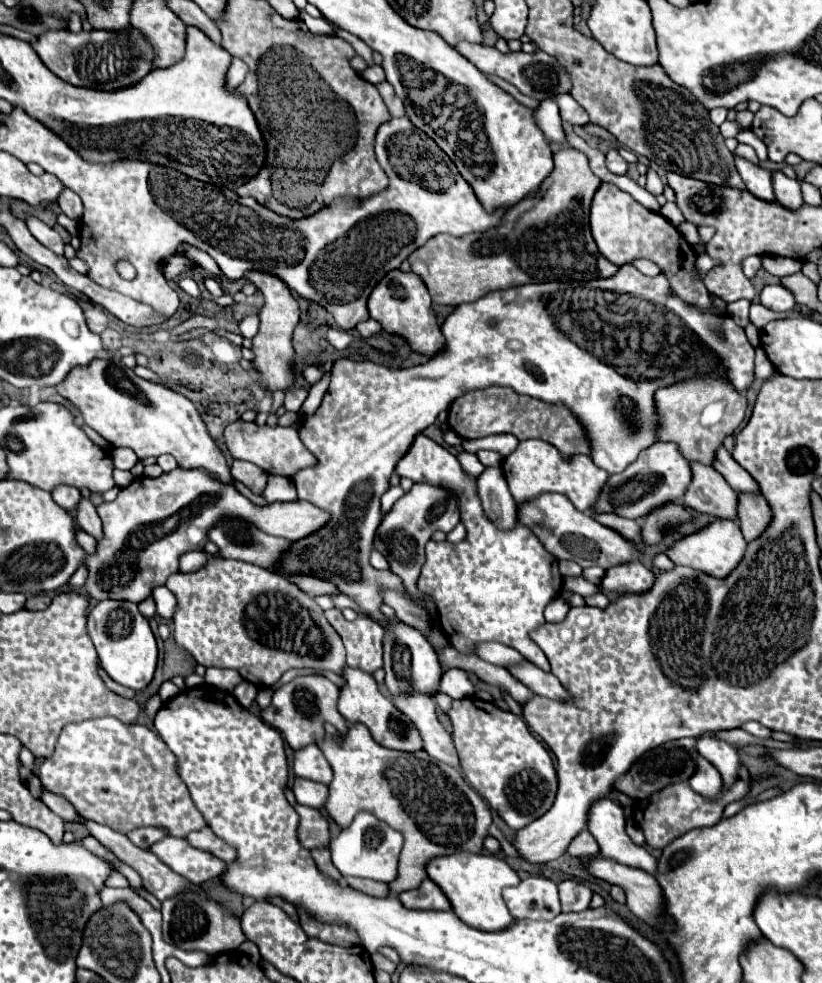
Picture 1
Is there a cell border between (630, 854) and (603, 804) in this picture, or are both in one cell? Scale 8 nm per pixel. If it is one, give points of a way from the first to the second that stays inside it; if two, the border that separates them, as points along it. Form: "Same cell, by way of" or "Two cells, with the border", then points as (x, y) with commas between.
Same cell, by way of (620, 845)

